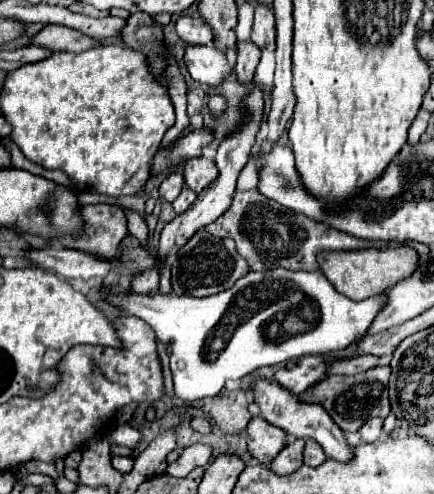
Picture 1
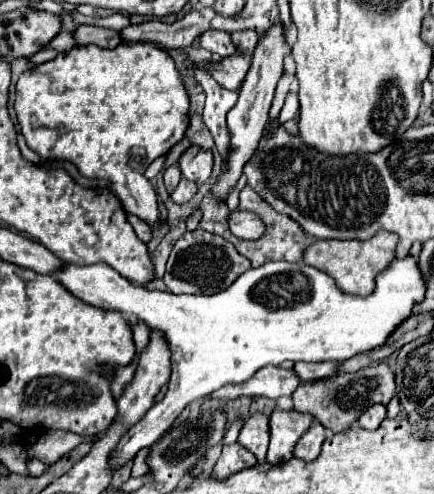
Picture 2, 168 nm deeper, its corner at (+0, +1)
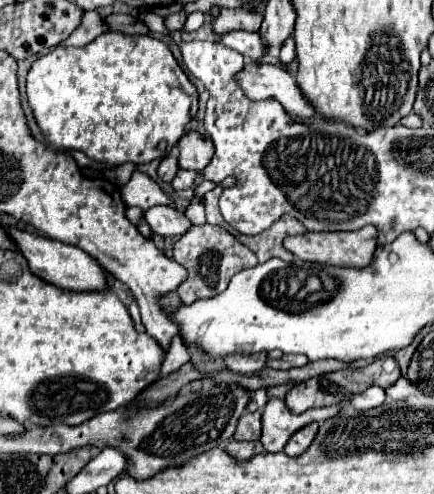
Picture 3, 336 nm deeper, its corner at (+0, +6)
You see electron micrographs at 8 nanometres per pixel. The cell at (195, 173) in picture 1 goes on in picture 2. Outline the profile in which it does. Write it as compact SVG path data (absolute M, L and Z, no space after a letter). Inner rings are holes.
M190 146L182 156L180 156L180 170L186 180L196 182L198 186L204 184L212 176L212 152L202 150L198 146Z

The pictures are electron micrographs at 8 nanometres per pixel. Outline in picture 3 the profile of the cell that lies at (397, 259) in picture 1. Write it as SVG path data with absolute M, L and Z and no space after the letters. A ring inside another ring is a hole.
M366 225L358 231L292 235L292 237L286 237L282 245L302 261L334 265L334 267L358 267L360 269L360 265L368 265L370 257L374 257L374 249L378 247L378 241L376 241L376 229L372 225Z

